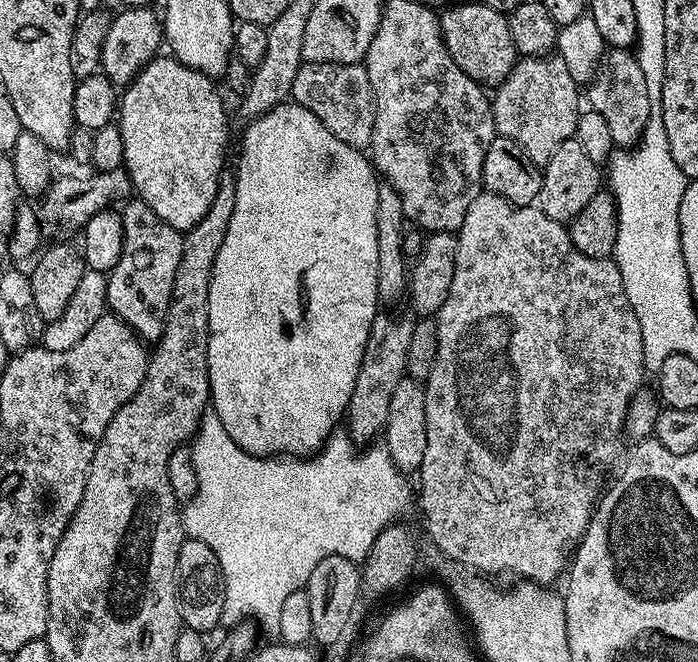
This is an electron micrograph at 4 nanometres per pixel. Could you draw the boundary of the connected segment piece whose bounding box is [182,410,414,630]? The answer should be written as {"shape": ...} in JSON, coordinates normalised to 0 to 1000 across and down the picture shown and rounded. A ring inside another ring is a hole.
{"shape":[[[294,621],[292,627],[288,628],[287,645],[281,648],[281,657],[272,671],[278,686],[278,710],[284,710],[284,740],[278,746],[278,752],[262,763],[261,784],[268,814],[295,819],[295,825],[301,825],[301,831],[307,831],[307,837],[312,837],[312,849],[318,855],[318,867],[321,869],[322,938],[350,940],[357,937],[365,940],[374,950],[378,947],[385,949],[385,952],[394,952],[398,946],[398,927],[404,927],[404,909],[410,909],[410,903],[415,903],[415,897],[431,893],[440,884],[450,855],[456,855],[456,849],[461,849],[461,843],[489,840],[497,846],[511,849],[526,846],[533,834],[536,819],[542,813],[542,807],[547,801],[557,798],[560,792],[569,790],[574,784],[573,778],[589,761],[592,766],[592,733],[589,737],[585,733],[586,721],[564,704],[554,677],[549,674],[527,674],[517,680],[499,663],[497,657],[487,656],[487,659],[480,659],[477,657],[466,669],[464,675],[446,692],[365,689],[342,677],[335,668],[335,662],[330,662],[330,656],[324,656],[324,644],[318,644],[318,637],[309,630],[308,621]]]}

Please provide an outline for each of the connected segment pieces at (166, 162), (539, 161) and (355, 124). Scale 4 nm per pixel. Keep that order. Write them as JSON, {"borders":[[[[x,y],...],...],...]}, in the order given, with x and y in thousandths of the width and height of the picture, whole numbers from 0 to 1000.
{"borders":[[[[229,82],[189,119],[169,151],[169,192],[179,228],[176,254],[189,272],[193,295],[215,311],[215,317],[221,317],[232,335],[249,341],[261,353],[289,335],[295,317],[301,317],[301,305],[307,305],[315,267],[322,258],[327,175],[321,171],[317,134],[312,127],[309,134],[309,127],[305,116],[266,100],[245,83]]],[[[802,83],[752,85],[741,89],[719,125],[709,128],[703,147],[708,190],[715,204],[742,215],[769,251],[778,251],[805,215],[824,207],[834,168],[831,151],[834,157],[832,134],[817,118],[817,106],[811,106]]],[[[434,95],[421,116],[417,150],[431,157],[479,208],[490,208],[496,221],[526,225],[533,215],[539,148],[530,130],[530,112],[520,95],[513,97],[444,97]]]]}

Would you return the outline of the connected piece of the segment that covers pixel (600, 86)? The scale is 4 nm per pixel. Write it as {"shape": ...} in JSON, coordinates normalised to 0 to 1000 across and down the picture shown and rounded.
{"shape":[[[877,73],[867,83],[860,101],[854,104],[854,113],[841,128],[840,151],[848,156],[844,157],[847,168],[868,178],[878,219],[905,221],[921,207],[931,178],[931,148],[926,142],[926,118],[920,112],[920,100],[914,100],[910,83],[901,74]]]}

